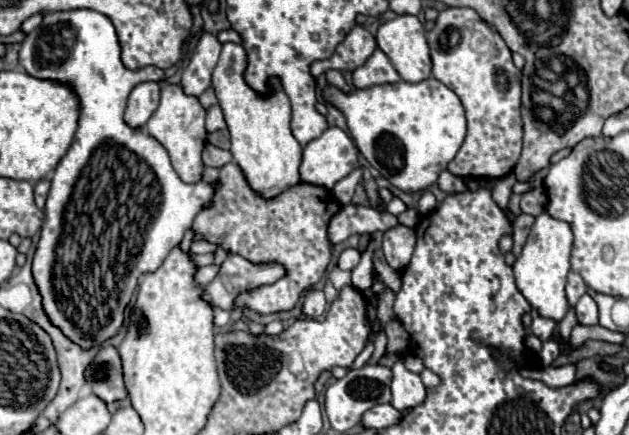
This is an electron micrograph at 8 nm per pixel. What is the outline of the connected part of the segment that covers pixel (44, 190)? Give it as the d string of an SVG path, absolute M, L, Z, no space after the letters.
M42 179L34 185L34 199L36 199L36 205L40 209L44 209L44 201L46 201L46 195L48 195L48 189L50 189L50 181L48 179Z

